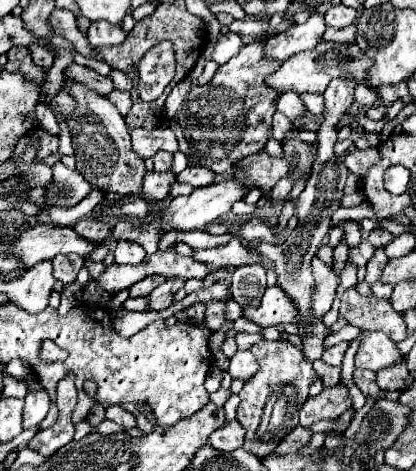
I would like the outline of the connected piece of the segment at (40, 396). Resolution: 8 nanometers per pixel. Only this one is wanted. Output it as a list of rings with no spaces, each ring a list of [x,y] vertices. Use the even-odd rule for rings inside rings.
[[[35,390],[27,392],[25,396],[25,408],[23,408],[23,426],[31,428],[37,426],[49,410],[49,394],[47,390]]]

